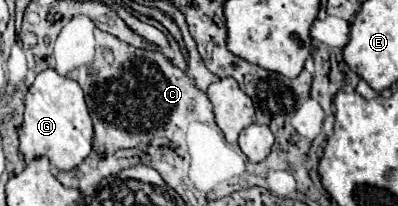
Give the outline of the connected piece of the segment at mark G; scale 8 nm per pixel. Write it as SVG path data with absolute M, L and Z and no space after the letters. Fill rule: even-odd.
M52 67L36 75L24 97L24 121L18 129L20 153L26 161L36 155L46 155L50 163L62 171L76 169L92 151L92 119L84 103L80 85L68 77L58 75Z

